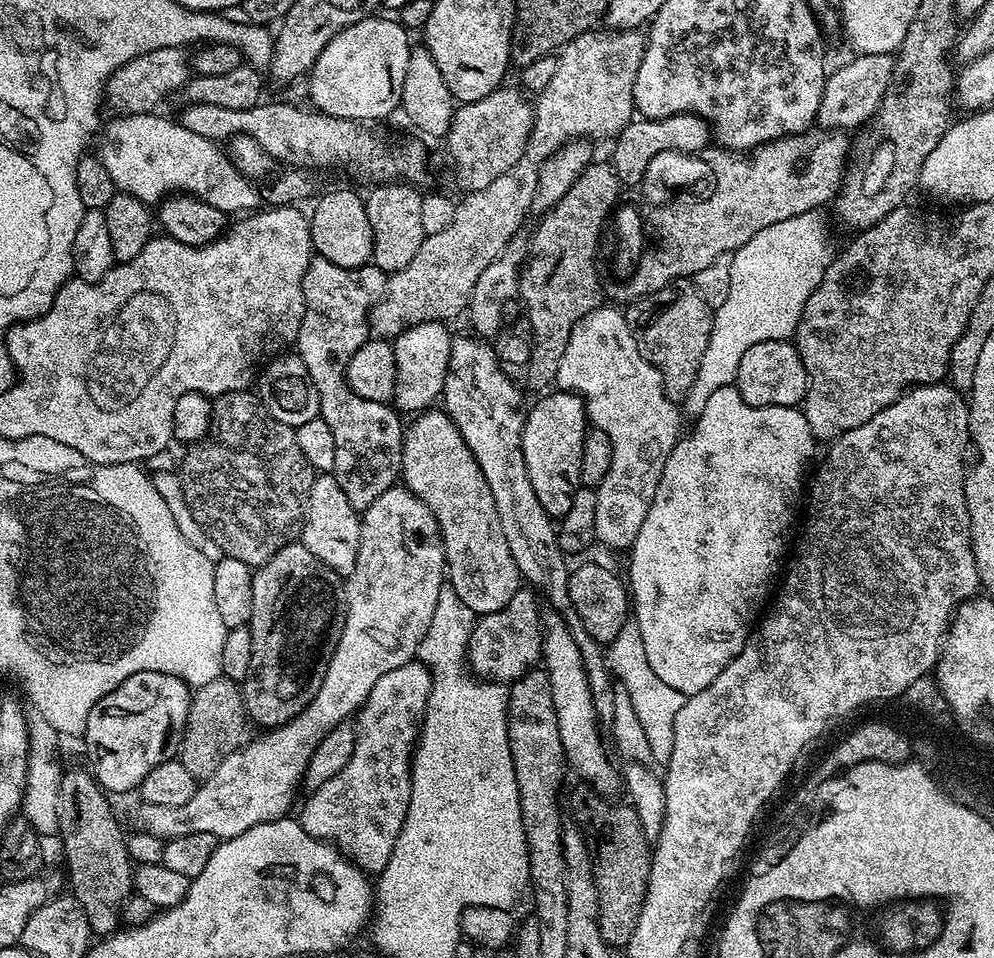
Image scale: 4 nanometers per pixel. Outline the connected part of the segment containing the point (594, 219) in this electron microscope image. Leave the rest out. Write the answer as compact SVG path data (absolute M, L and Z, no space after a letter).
M593 162L585 168L584 172L574 182L574 186L570 186L570 190L566 190L566 194L562 194L562 198L559 202L546 213L543 213L539 217L540 220L536 224L536 229L532 232L532 240L530 236L530 255L525 259L523 269L520 273L520 291L518 293L519 303L524 303L528 307L528 324L532 327L530 331L530 339L532 341L532 353L528 359L526 365L526 377L528 376L528 384L532 388L544 388L540 390L548 390L556 383L556 375L558 374L558 362L562 362L562 354L566 354L566 342L570 342L570 334L572 333L572 327L583 318L586 314L590 314L598 307L601 307L602 300L600 300L600 276L596 273L596 247L600 244L600 227L613 215L614 209L617 207L620 199L620 191L622 191L622 185L616 176L616 171L613 170L611 163Z

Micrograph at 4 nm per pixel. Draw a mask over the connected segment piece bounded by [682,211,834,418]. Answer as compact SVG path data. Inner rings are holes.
M819 211L807 212L794 218L786 218L786 222L774 222L774 226L758 230L758 234L754 234L754 238L746 242L746 246L731 253L730 294L726 302L722 302L722 306L714 309L710 342L706 346L706 354L702 354L702 366L698 366L698 374L690 390L682 398L682 412L685 417L700 416L706 401L714 395L714 390L735 385L738 362L742 362L742 354L746 354L750 346L758 346L758 342L788 340L795 337L802 310L810 294L814 294L818 282L822 282L825 270L834 259L832 240L828 237L828 224L820 215Z

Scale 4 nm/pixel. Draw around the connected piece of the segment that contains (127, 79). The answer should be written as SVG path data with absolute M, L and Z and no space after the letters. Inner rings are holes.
M162 46L162 50L150 50L150 54L138 54L138 58L134 58L126 66L119 68L109 78L108 84L104 88L107 107L109 104L115 111L113 113L121 116L156 112L159 104L171 92L179 93L183 89L193 72L187 47Z

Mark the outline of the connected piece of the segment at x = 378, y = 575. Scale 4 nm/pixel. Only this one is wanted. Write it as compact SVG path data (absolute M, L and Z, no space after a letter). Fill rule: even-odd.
M394 486L386 490L370 505L363 509L360 521L360 541L358 558L354 570L343 581L344 625L338 646L331 656L326 677L318 694L308 704L307 709L280 728L273 728L267 734L260 734L257 740L249 739L230 758L225 758L218 765L213 776L208 776L197 787L194 798L186 806L154 806L141 803L136 820L139 831L149 832L159 840L182 838L182 834L214 834L217 841L229 840L238 834L246 834L259 824L268 824L272 820L285 819L288 807L292 804L292 795L296 786L303 781L307 764L314 750L324 740L326 734L338 724L351 719L364 704L374 684L384 674L411 663L414 654L421 649L423 636L430 630L438 605L438 594L446 584L446 561L444 543L440 537L440 527L426 502L418 499L413 492L403 486Z

